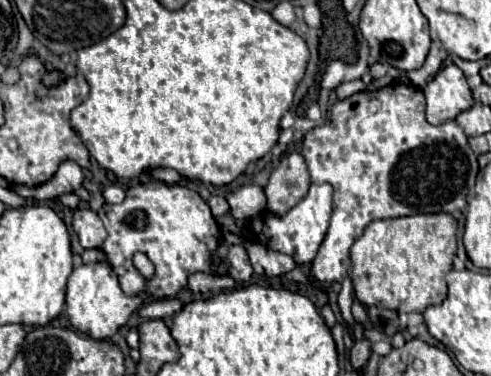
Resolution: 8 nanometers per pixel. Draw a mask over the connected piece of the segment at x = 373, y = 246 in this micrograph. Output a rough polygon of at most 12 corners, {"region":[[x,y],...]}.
{"region":[[448,213],[376,219],[350,249],[364,305],[446,297]]}

